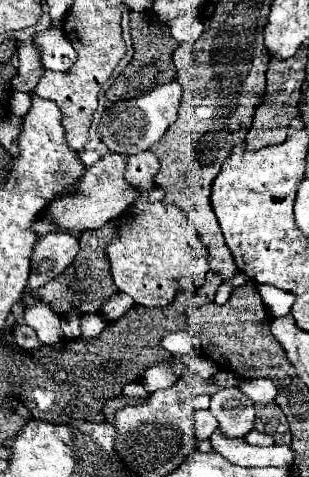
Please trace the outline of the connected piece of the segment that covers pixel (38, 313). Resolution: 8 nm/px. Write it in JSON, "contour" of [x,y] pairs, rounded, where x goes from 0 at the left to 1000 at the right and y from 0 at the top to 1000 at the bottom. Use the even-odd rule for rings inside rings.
{"contour":[[[107,627],[107,639],[81,644],[78,675],[120,696],[120,709],[139,721],[172,725],[197,715],[197,665],[178,658],[155,637]]]}

